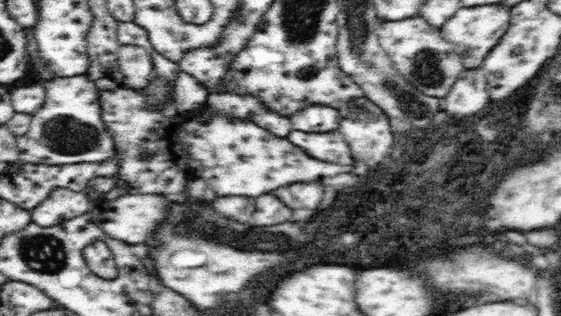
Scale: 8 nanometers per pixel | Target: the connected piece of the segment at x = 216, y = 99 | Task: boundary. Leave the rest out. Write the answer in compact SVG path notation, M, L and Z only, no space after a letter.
M220 92L207 95L208 117L212 118L219 111L229 117L253 121L277 137L287 137L291 133L291 121L269 111L267 106L253 95L249 97Z

